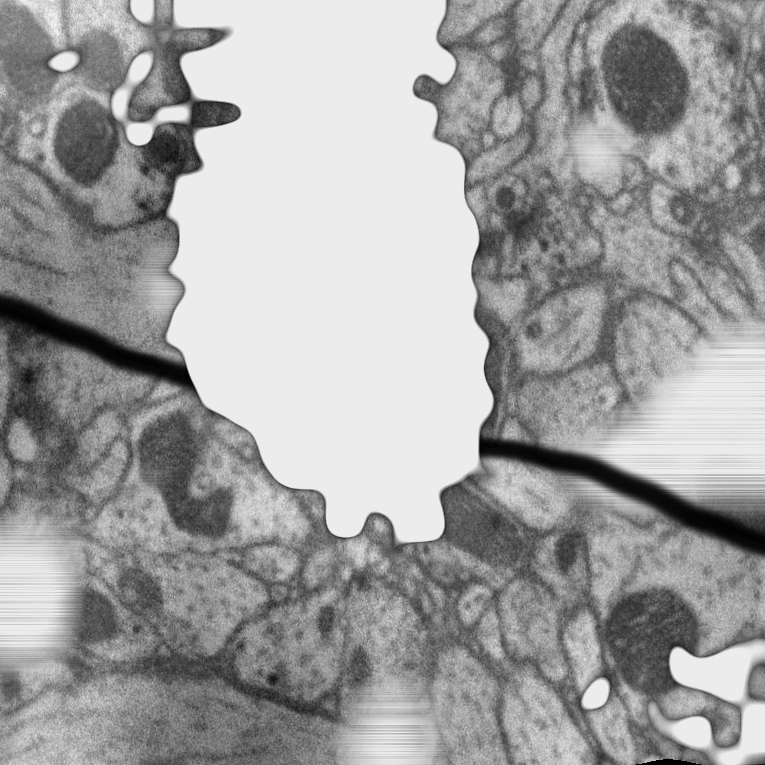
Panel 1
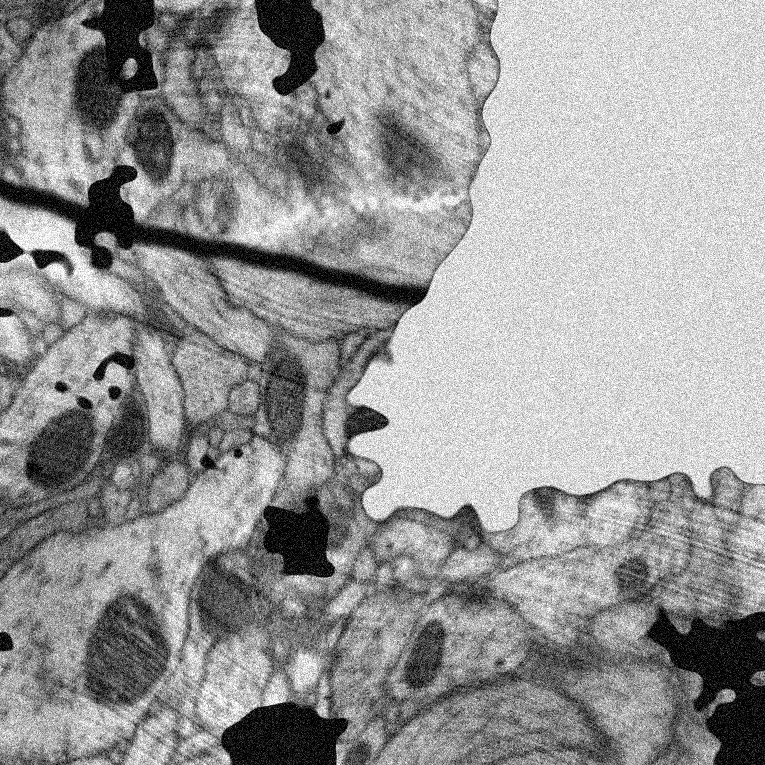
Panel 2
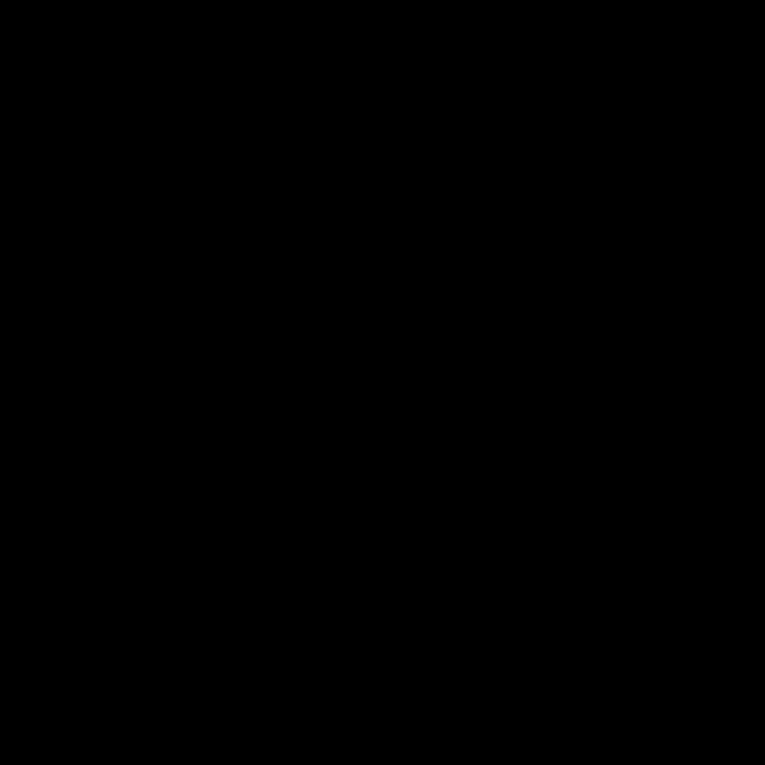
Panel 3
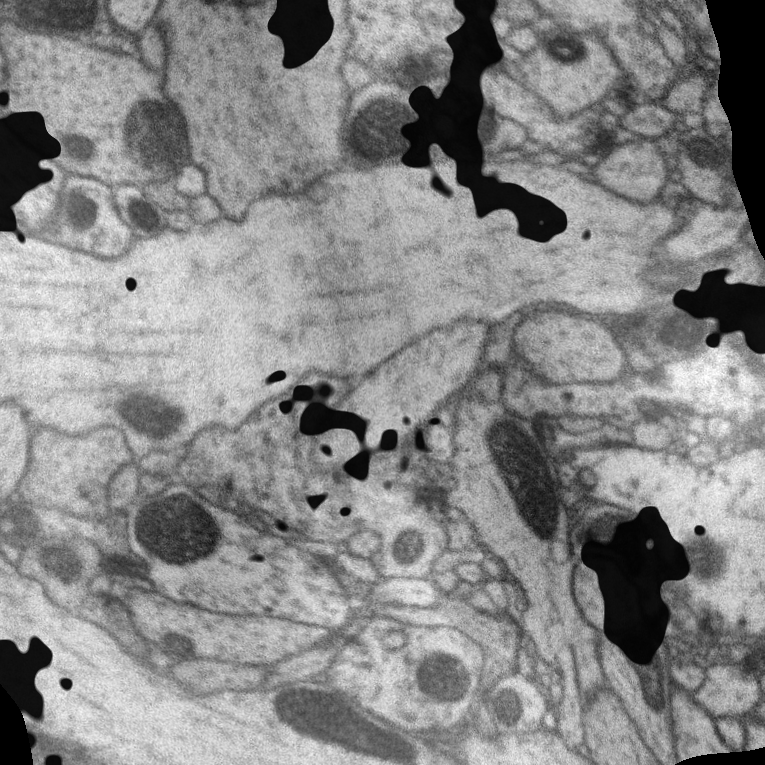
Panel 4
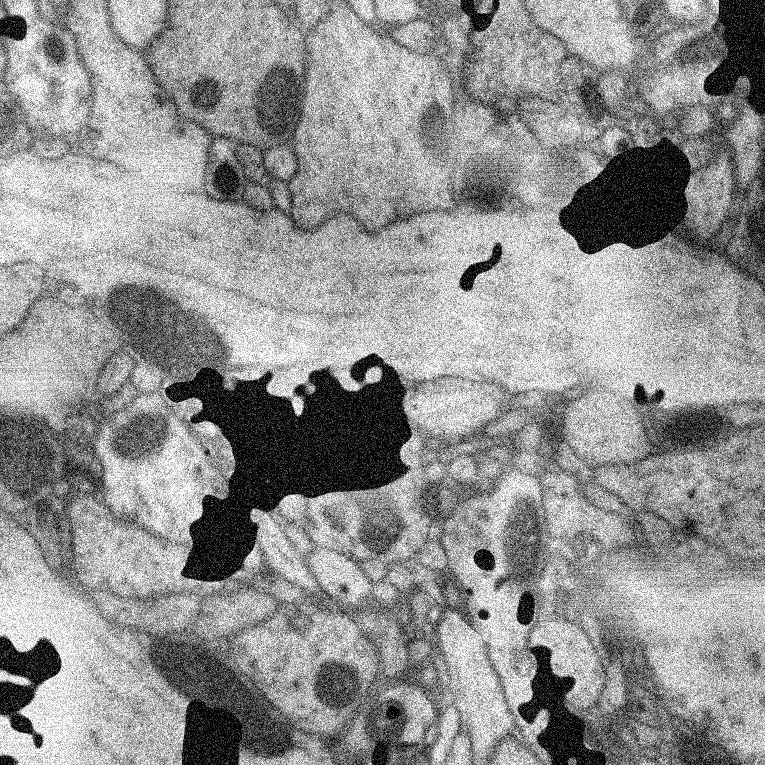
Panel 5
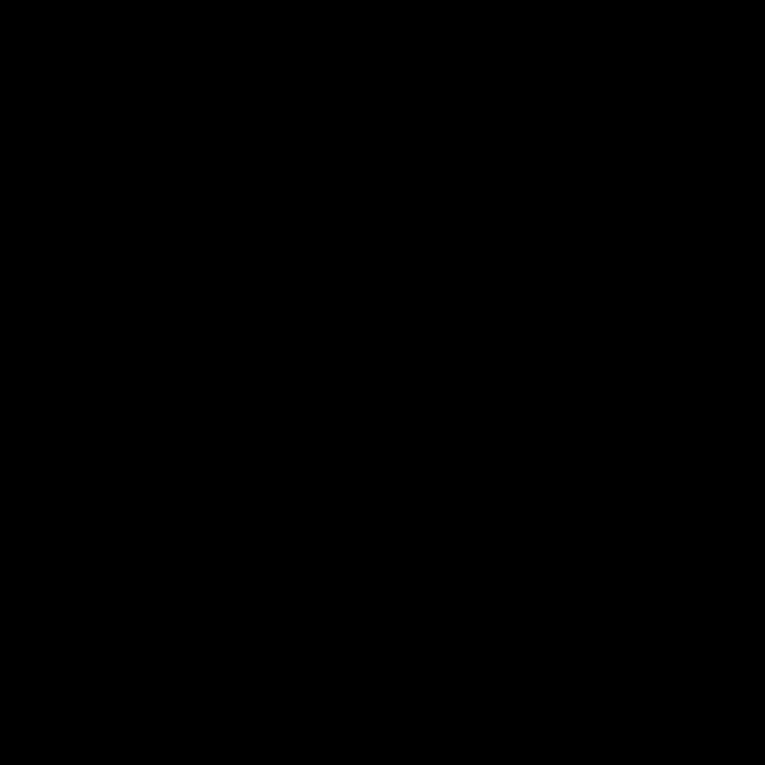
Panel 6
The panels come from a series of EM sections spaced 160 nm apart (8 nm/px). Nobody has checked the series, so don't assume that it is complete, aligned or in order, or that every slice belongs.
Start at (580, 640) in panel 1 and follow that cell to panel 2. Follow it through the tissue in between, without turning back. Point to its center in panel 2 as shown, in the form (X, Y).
(154, 744)

